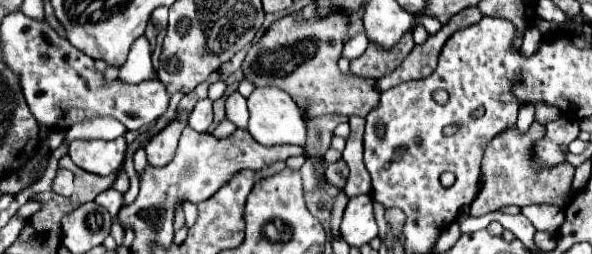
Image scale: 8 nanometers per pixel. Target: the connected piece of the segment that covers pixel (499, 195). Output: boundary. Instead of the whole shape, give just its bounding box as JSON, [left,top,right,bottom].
[469,120,575,216]

